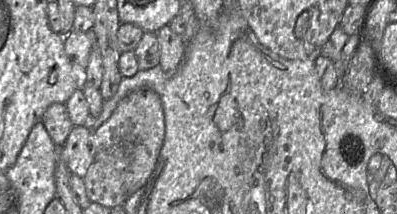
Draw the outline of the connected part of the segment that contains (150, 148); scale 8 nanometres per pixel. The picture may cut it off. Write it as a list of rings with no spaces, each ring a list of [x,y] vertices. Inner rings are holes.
[[[138,89],[124,97],[100,127],[92,129],[90,146],[95,161],[110,163],[119,172],[127,198],[147,181],[157,164],[165,136],[162,110],[155,91]]]

